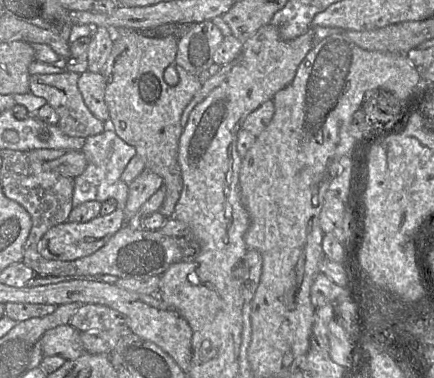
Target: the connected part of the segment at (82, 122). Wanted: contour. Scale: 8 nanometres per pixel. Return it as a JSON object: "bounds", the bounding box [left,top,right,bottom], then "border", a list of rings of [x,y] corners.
{"bounds":[29,71,105,138],"border":[[[64,71],[60,74],[35,74],[29,79],[30,93],[44,98],[59,116],[58,127],[71,137],[87,138],[105,131],[104,122],[96,118],[87,108],[78,89],[80,74]]]}

